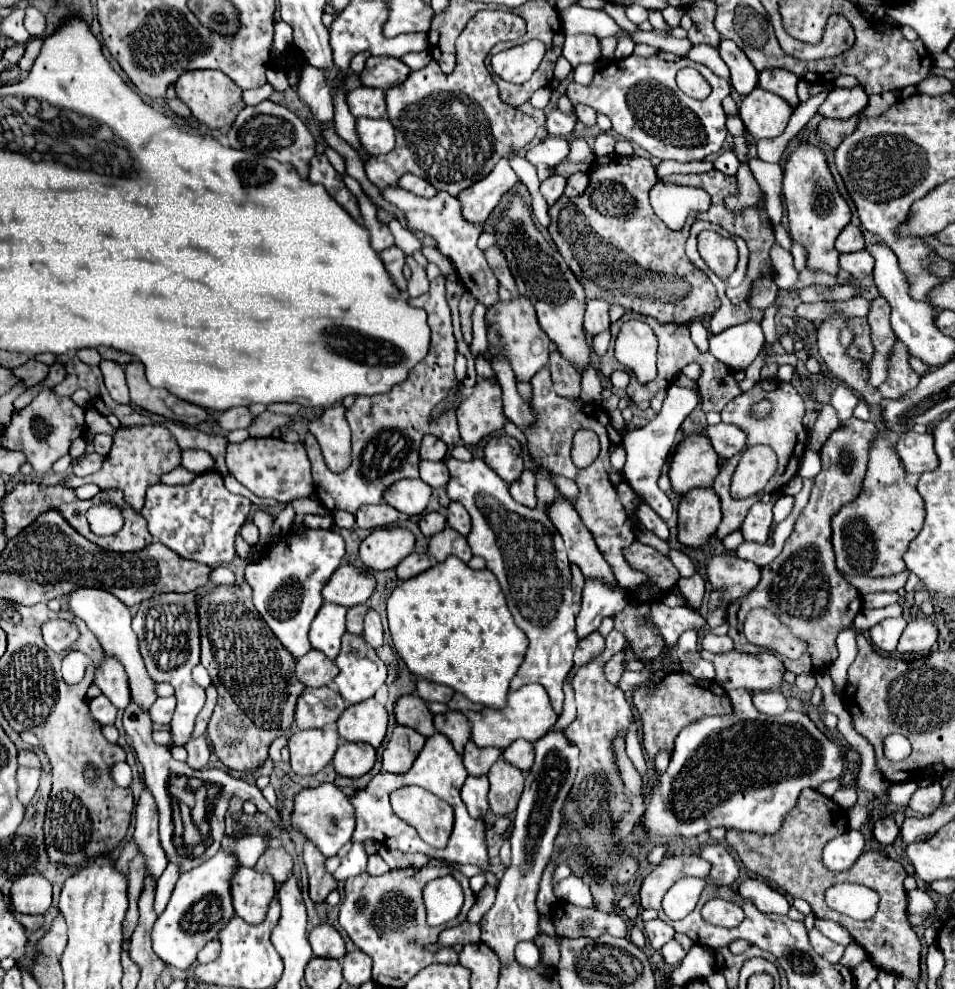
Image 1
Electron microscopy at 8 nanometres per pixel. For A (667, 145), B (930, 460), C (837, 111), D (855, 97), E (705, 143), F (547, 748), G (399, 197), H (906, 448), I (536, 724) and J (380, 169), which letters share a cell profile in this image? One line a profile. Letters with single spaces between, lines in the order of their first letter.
A E
B H
C D
F
G
I
J

